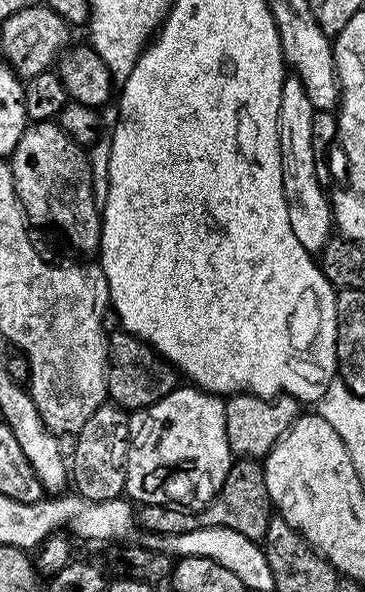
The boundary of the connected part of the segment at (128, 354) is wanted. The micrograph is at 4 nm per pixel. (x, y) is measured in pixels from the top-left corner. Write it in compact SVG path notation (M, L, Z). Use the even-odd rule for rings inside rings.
M116 331L107 336L107 396L112 403L126 410L150 408L179 387L179 373L164 356L138 336Z

